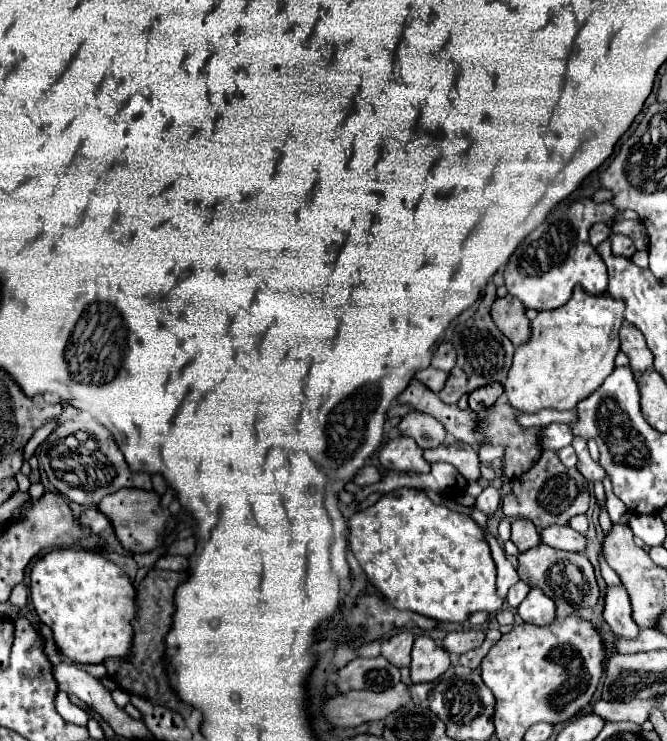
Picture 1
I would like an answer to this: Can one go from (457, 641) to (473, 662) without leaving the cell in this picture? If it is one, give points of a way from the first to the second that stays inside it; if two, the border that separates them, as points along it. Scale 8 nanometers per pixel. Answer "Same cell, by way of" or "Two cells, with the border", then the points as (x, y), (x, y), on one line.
Two cells, with the border (459, 656), (466, 654), (467, 652), (473, 651), (475, 650), (475, 648), (479, 648), (479, 646), (483, 644), (483, 642), (485, 641), (485, 630)

